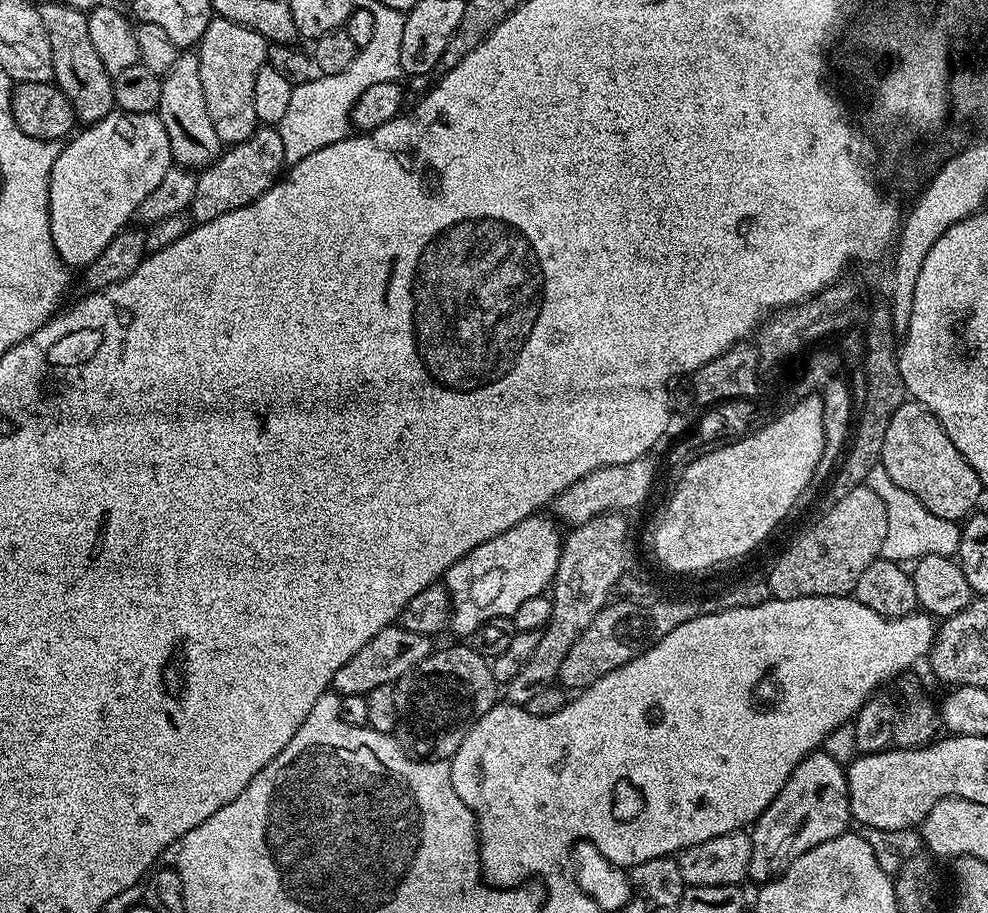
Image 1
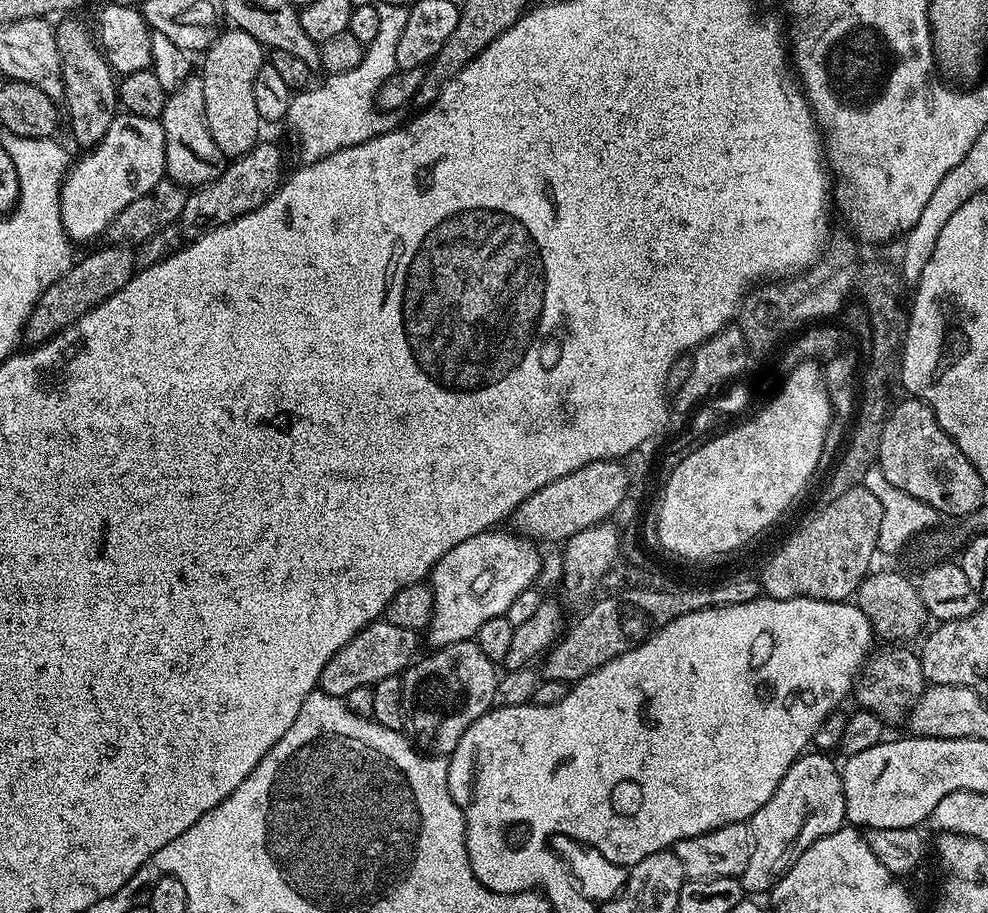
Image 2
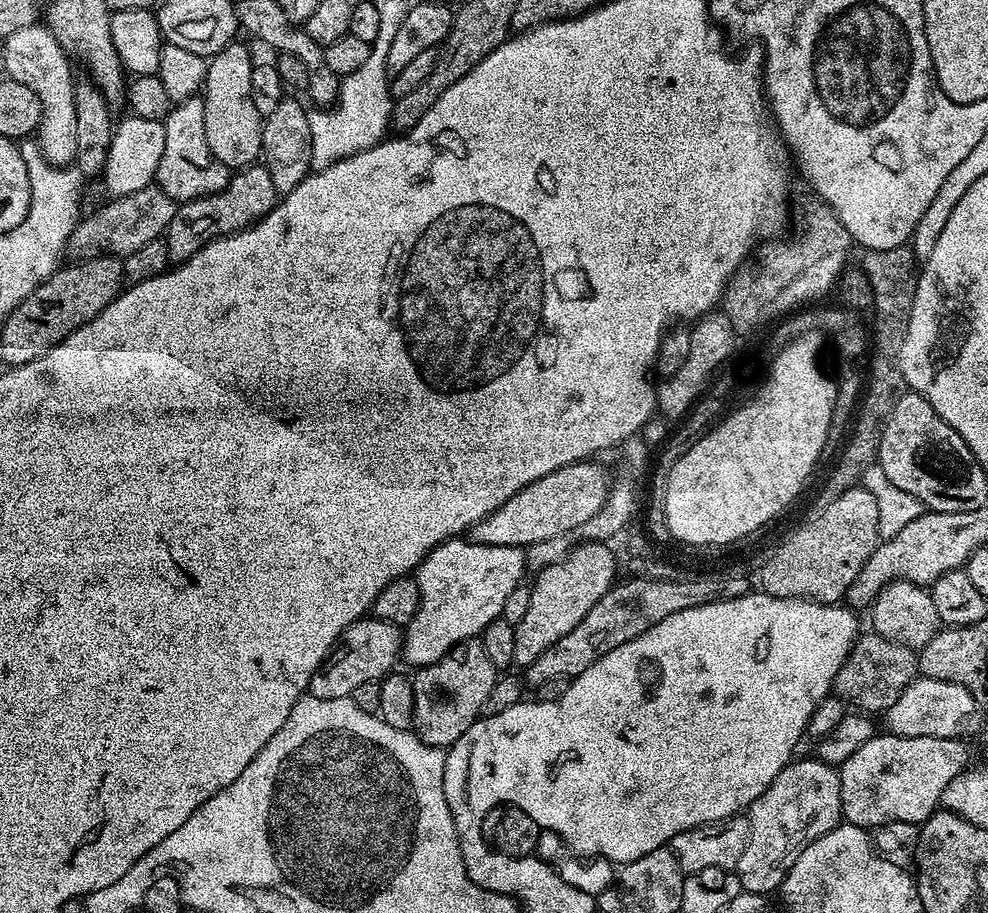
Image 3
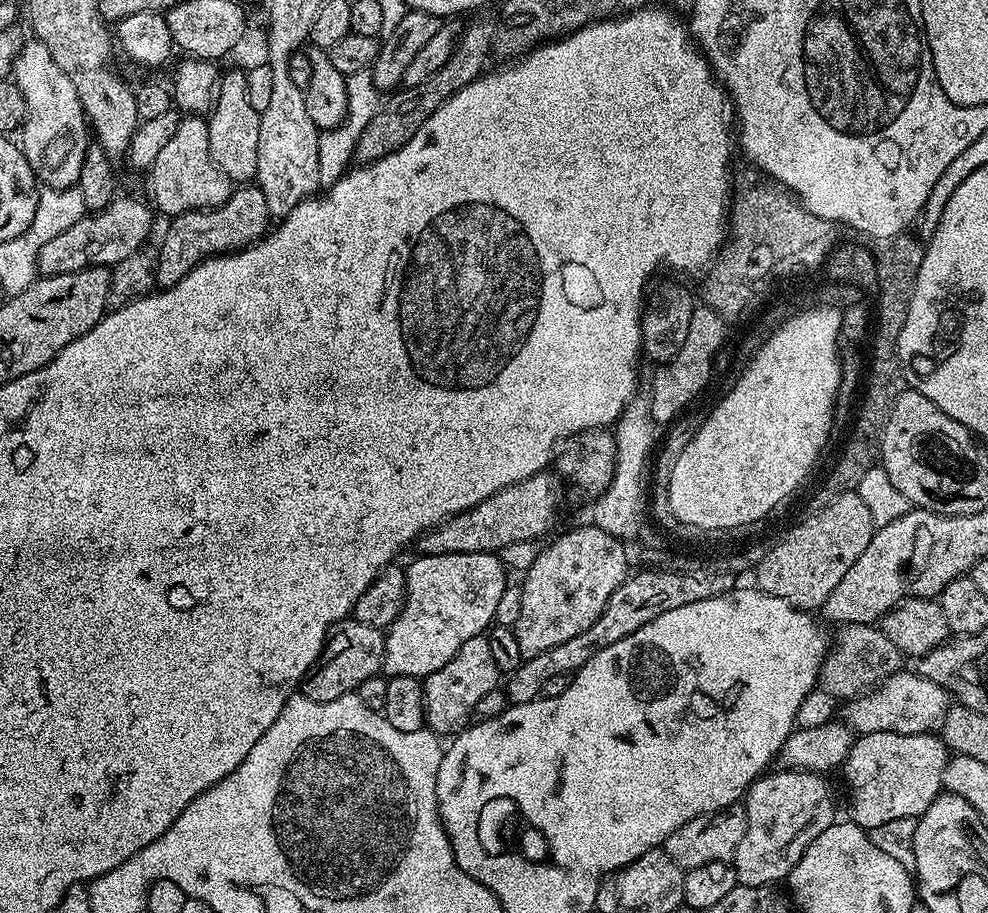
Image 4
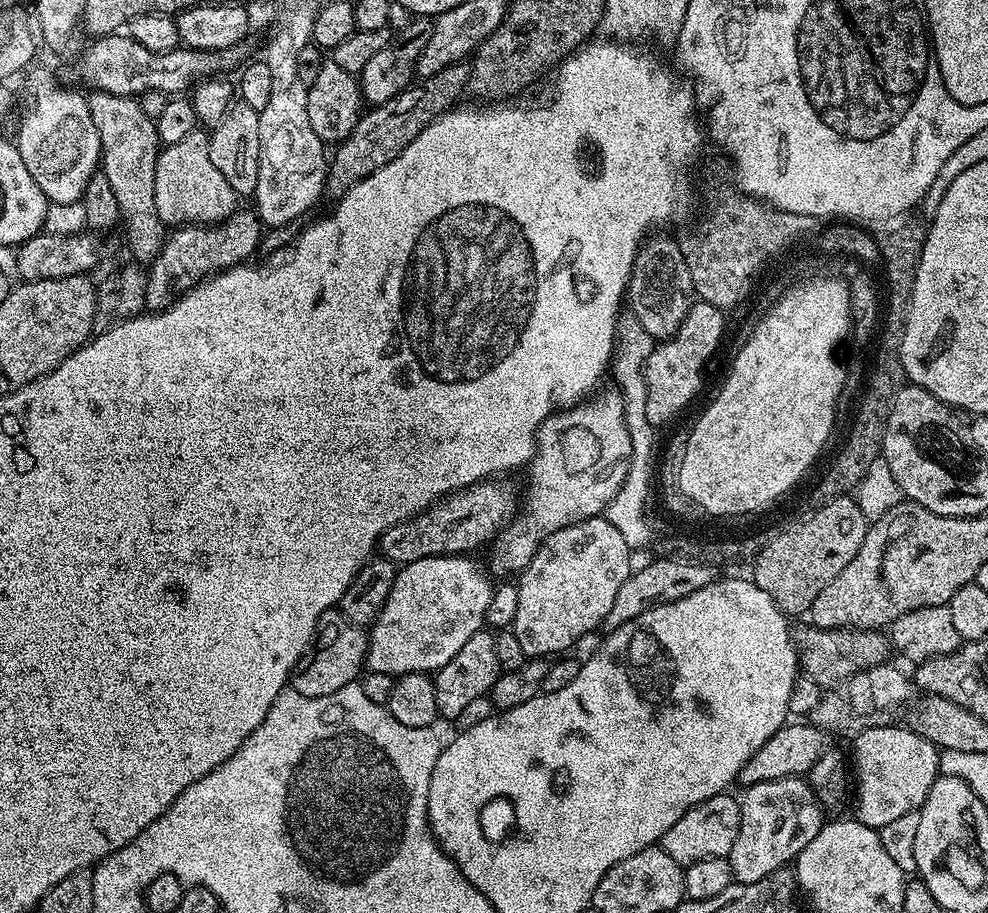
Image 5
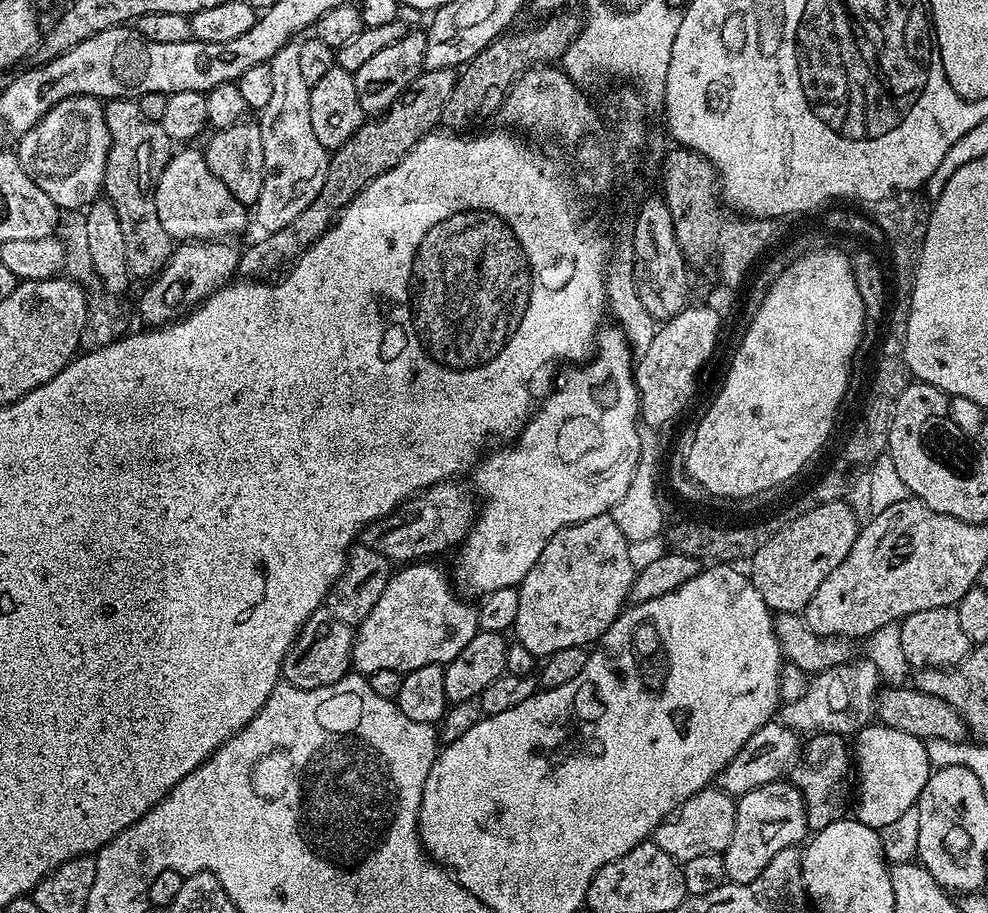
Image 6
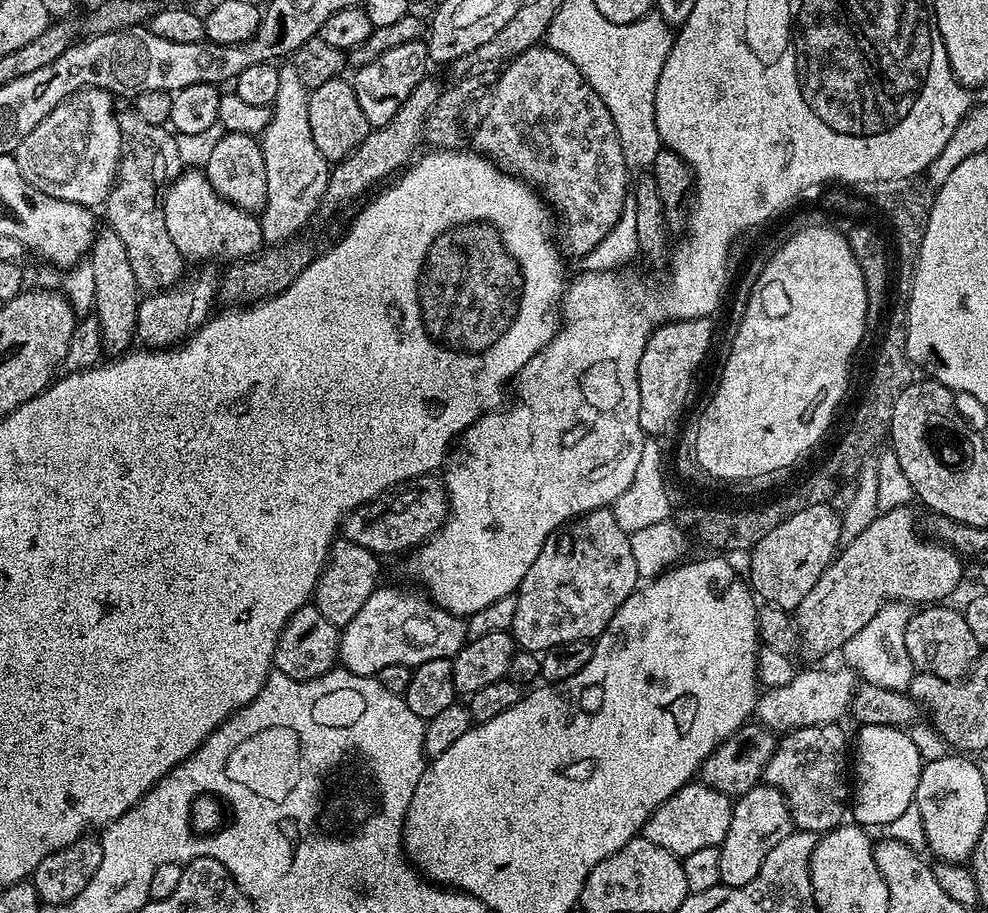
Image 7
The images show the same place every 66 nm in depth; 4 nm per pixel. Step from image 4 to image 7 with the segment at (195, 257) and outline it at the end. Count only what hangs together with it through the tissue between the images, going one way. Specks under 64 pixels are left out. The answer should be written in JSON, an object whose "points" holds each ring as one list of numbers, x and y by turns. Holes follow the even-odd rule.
{"points":[[204,266,197,276,185,275,179,283,171,288,153,291,151,294,145,295,138,306,138,318,136,319,136,340,139,341,145,349,148,350,167,350,177,347,184,343,189,336,193,336,210,318,213,311,212,303,215,305,218,300,220,291,221,273,215,272,215,267]]}

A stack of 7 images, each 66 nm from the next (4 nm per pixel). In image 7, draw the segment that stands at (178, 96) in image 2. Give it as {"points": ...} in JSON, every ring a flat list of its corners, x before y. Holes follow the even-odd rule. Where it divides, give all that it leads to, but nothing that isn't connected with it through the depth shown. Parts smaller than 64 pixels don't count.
{"points":[[181,171,179,178,172,181,163,193,162,205,165,212,167,233,170,234,171,241,177,246,185,261,216,262,212,260,228,260,227,262,235,262,243,260,246,256,255,256,265,247,259,219,253,213,242,210,220,197,214,190,214,186,210,186,210,182,204,177,203,171]]}

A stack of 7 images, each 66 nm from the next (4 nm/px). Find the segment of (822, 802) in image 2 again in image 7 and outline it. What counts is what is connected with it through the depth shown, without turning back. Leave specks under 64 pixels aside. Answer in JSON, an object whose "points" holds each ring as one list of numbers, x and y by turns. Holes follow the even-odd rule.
{"points":[[763,782,751,788,746,794,735,797,730,818,730,830,726,830,726,838,720,843,722,858,722,878,720,882,728,888,746,886,758,870,762,870,762,862,766,862,766,854,782,842,794,830,792,815,788,809,788,800,777,788]]}

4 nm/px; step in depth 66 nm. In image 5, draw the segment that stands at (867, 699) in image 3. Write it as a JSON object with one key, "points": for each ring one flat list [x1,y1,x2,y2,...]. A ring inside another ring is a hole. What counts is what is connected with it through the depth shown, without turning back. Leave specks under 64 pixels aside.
{"points":[[805,622,794,632,796,651,803,675,814,678,821,689,828,690,847,682,854,674,865,672,889,659,890,640,883,631,870,628,817,628]]}

